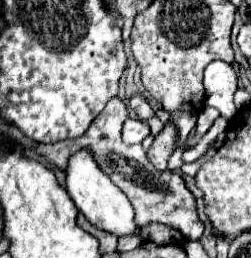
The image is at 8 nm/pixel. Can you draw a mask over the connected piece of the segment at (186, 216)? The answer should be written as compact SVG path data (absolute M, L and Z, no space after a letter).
M113 98L105 106L105 110L93 120L93 124L87 128L87 132L83 136L65 140L65 142L55 142L55 144L41 144L37 148L37 152L45 154L61 170L65 170L69 154L77 152L83 146L89 146L93 150L101 170L105 170L105 174L113 180L113 184L117 184L127 194L133 210L137 212L137 220L135 220L137 226L159 222L159 224L167 224L167 226L179 230L187 240L201 240L205 224L199 218L195 196L189 192L189 188L185 186L183 178L177 172L171 172L171 170L161 172L161 170L153 168L153 164L149 164L149 158L145 156L141 146L129 146L121 140L121 128L123 128L125 120L127 120L127 108L125 108L123 100Z

